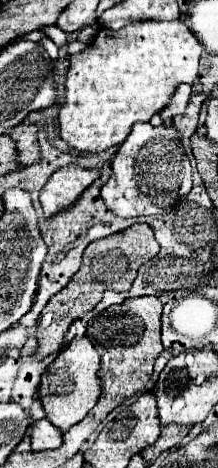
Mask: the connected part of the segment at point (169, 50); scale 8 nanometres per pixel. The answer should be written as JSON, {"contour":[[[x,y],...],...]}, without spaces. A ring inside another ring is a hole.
{"contour":[[[180,19],[134,21],[118,31],[100,27],[96,37],[84,51],[70,55],[70,69],[66,75],[66,101],[58,113],[60,137],[76,151],[84,151],[90,155],[120,145],[134,123],[150,121],[154,113],[162,111],[168,105],[180,83],[192,85],[198,75],[200,53],[202,43]]]}

